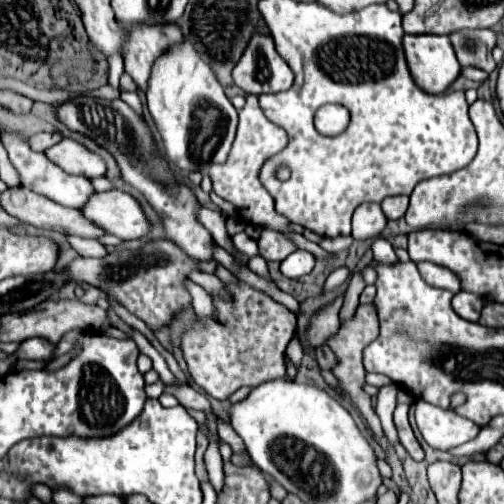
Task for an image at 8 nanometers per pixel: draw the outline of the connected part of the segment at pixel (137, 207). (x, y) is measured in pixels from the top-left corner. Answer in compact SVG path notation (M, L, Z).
M109 190L91 196L81 212L109 234L123 240L139 240L151 232L151 222L141 204L123 190Z

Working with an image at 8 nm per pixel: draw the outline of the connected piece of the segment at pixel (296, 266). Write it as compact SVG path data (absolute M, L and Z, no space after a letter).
M297 250L281 262L281 272L287 278L301 278L301 276L309 274L313 270L313 266L315 266L313 254L309 254L307 250Z

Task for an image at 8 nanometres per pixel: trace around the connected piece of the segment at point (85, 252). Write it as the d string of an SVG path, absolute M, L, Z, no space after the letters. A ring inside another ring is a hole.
M67 235L67 241L83 257L104 258L108 254L106 248L97 240Z

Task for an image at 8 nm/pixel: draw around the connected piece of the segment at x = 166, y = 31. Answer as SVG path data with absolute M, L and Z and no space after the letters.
M177 24L159 26L123 26L129 32L129 44L125 44L125 72L133 78L139 90L147 92L153 62L169 48L181 44L185 38Z

